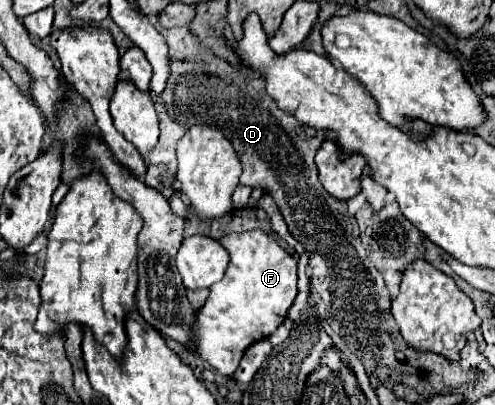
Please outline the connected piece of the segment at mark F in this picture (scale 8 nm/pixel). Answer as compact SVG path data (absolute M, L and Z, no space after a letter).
M261 229L245 233L227 233L219 239L219 243L223 243L223 247L229 251L231 261L225 271L225 277L219 283L211 285L211 293L203 309L199 309L197 313L197 319L193 323L191 345L195 353L201 359L205 359L217 373L231 377L239 367L239 361L247 351L247 347L251 347L261 339L267 339L287 319L287 311L297 295L297 261L285 249L281 249L273 237L265 235Z

